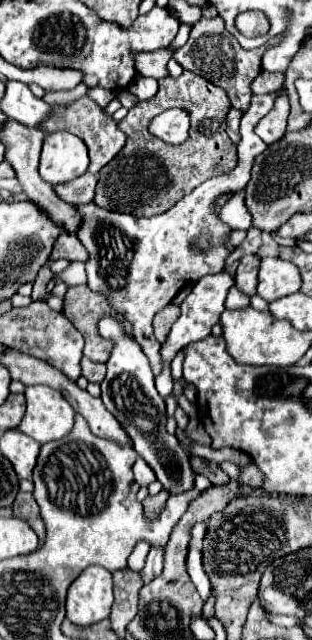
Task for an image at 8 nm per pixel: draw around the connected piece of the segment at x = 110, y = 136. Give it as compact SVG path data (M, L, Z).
M88 96L72 102L70 106L54 104L52 106L52 114L46 116L40 122L40 130L48 132L48 134L52 134L56 130L66 130L66 132L72 132L78 138L82 138L86 142L86 146L88 146L88 152L90 152L90 168L88 168L88 172L92 172L92 174L98 174L100 168L104 168L122 150L122 146L126 144L126 134L118 128L118 122L110 114L106 114Z

